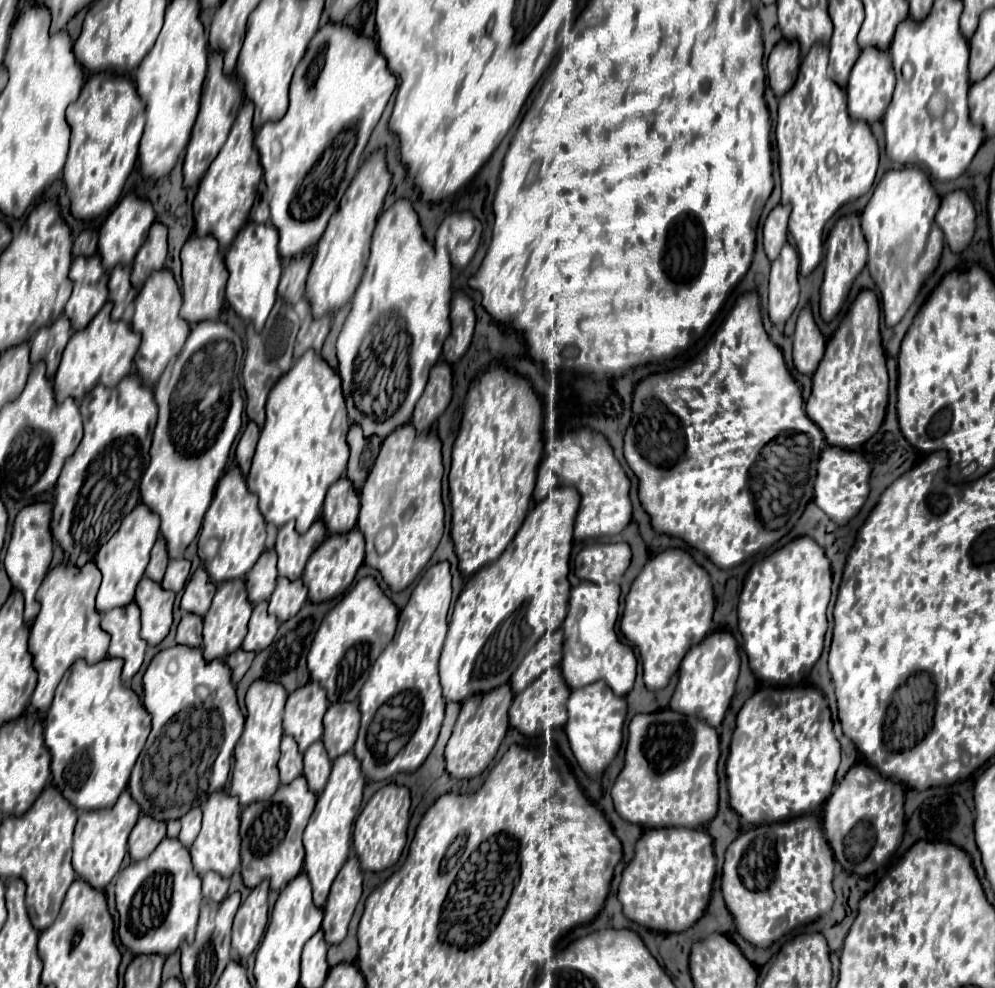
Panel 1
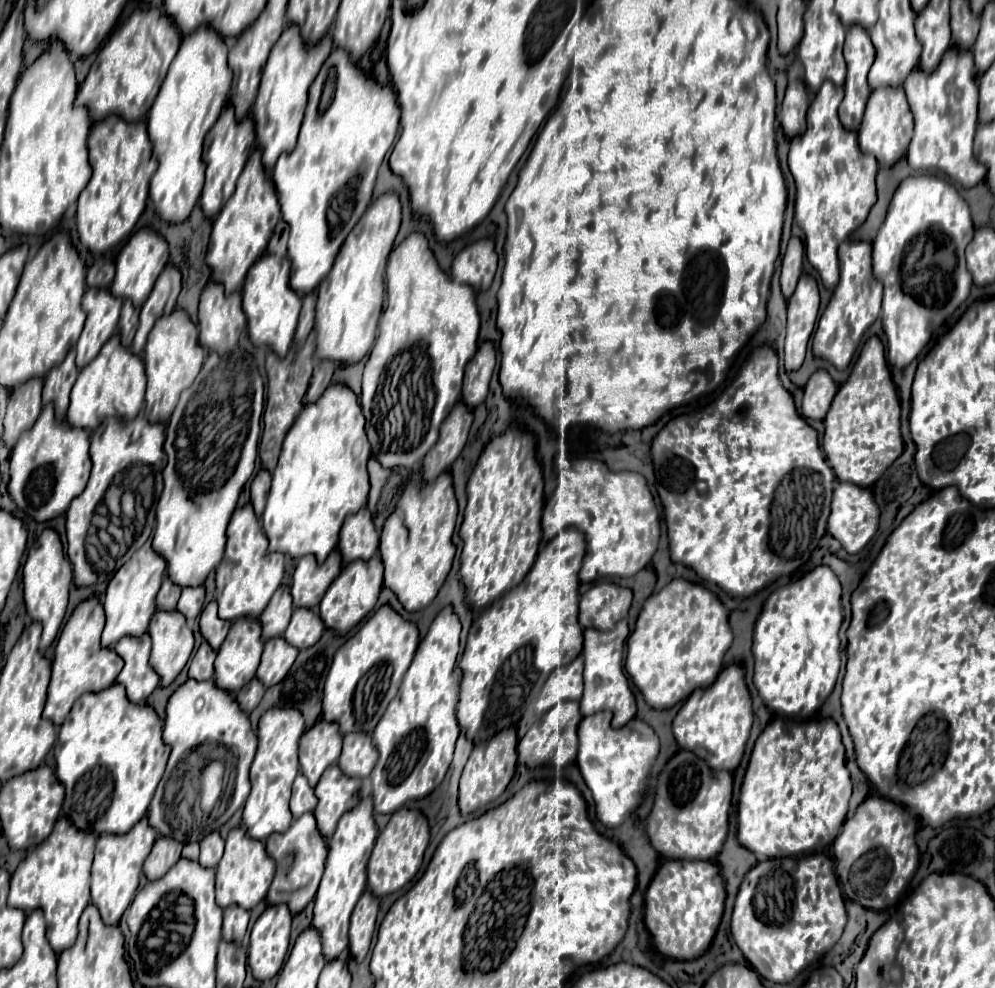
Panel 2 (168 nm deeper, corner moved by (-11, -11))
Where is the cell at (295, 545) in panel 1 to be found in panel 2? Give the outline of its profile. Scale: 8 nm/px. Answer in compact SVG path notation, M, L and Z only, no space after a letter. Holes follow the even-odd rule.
M334 549L324 563L316 563L314 555L302 555L292 575L292 599L294 607L316 607L330 585L330 579L342 569L338 549Z

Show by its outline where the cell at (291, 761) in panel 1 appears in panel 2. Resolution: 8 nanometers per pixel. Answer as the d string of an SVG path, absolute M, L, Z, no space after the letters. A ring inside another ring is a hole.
M302 773L296 775L294 783L292 783L292 797L290 797L290 811L294 817L306 813L306 811L314 811L316 809L316 795L314 789L308 785L306 777Z

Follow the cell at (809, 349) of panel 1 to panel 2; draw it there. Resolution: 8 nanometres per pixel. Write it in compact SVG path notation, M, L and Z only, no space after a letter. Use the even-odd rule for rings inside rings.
M816 369L804 387L802 415L806 419L824 419L836 391L838 385L830 377L830 373L826 369Z

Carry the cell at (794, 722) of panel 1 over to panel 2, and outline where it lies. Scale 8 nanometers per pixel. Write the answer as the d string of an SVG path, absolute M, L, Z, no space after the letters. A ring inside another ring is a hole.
M774 717L754 743L750 763L742 781L738 801L738 839L760 857L808 855L824 851L842 827L848 813L848 799L852 795L852 781L846 769L844 745L838 725L828 719L792 721L788 717Z

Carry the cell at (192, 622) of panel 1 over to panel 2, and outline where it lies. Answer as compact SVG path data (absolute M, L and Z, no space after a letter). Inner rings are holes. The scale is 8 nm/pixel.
M202 641L202 645L198 647L194 659L190 661L188 675L192 679L196 679L196 681L212 679L212 675L214 675L214 659L216 659L216 651L206 641Z

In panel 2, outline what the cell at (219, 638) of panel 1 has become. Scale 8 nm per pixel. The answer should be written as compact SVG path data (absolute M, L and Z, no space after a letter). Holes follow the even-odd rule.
M236 619L218 649L214 683L230 693L246 685L258 669L262 655L262 629L256 619Z

